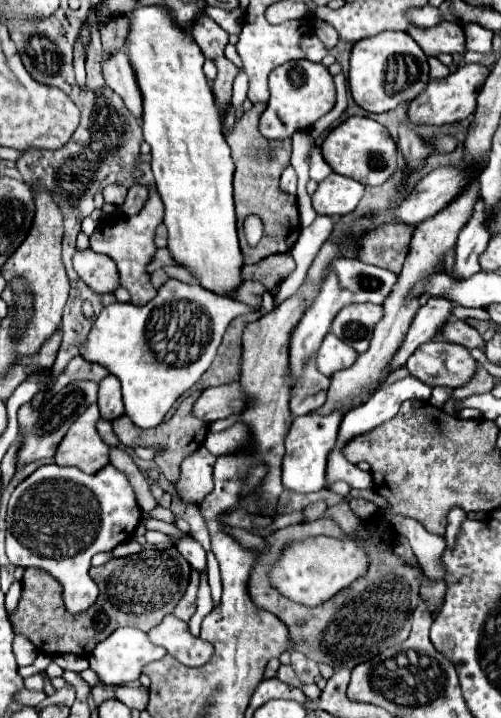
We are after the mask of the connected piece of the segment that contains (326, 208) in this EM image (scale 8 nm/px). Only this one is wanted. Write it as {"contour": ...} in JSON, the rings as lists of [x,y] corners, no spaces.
{"contour":[[[331,173],[327,179],[319,183],[317,191],[311,195],[311,201],[313,201],[313,209],[319,215],[341,217],[355,211],[361,197],[363,197],[361,183],[357,183],[355,179]]]}

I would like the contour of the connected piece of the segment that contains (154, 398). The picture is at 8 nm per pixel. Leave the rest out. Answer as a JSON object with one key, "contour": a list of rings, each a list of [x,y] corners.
{"contour":[[[169,279],[157,295],[143,307],[137,307],[133,303],[111,303],[107,305],[95,319],[91,333],[85,343],[81,343],[81,357],[85,361],[103,365],[111,375],[115,375],[121,381],[123,389],[123,403],[125,403],[125,415],[141,429],[157,427],[171,405],[187,391],[191,389],[201,375],[209,369],[217,347],[221,343],[221,337],[227,329],[227,325],[241,313],[249,313],[253,309],[245,307],[245,303],[229,299],[229,297],[215,297],[209,295],[203,287],[197,283],[181,283],[177,279]]]}

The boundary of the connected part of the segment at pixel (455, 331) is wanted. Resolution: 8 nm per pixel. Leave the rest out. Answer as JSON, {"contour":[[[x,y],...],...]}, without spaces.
{"contour":[[[447,321],[445,323],[445,341],[453,341],[459,343],[467,349],[481,349],[485,351],[485,339],[481,337],[481,333],[477,333],[477,329],[469,327],[465,321]]]}

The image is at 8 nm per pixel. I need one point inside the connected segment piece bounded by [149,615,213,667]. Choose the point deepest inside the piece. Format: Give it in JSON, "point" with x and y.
{"point":[172,633]}

